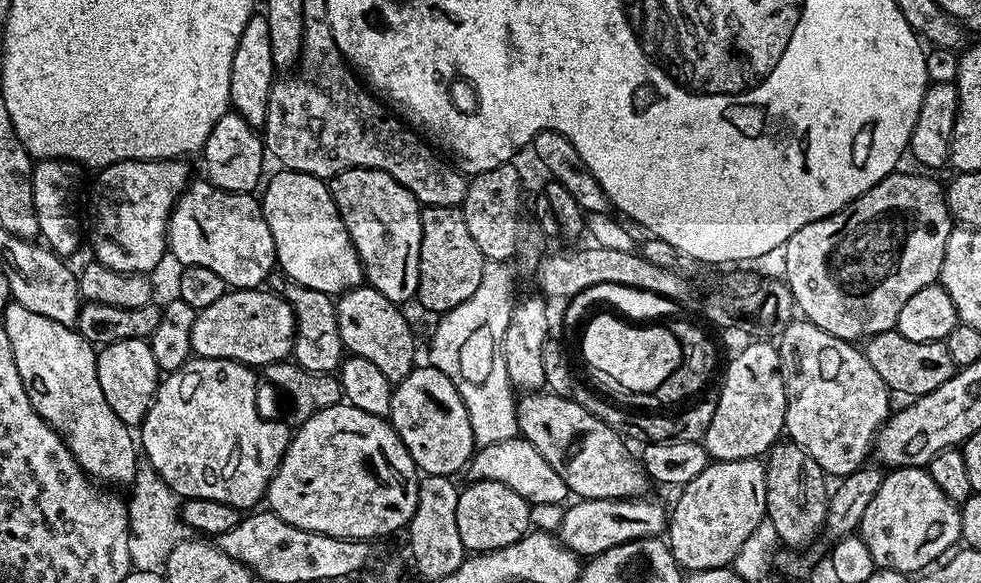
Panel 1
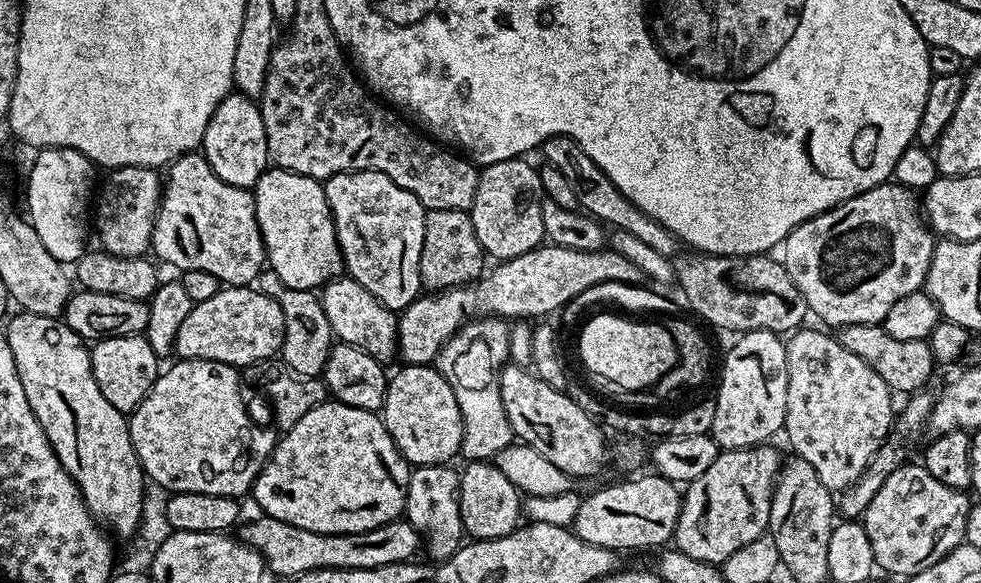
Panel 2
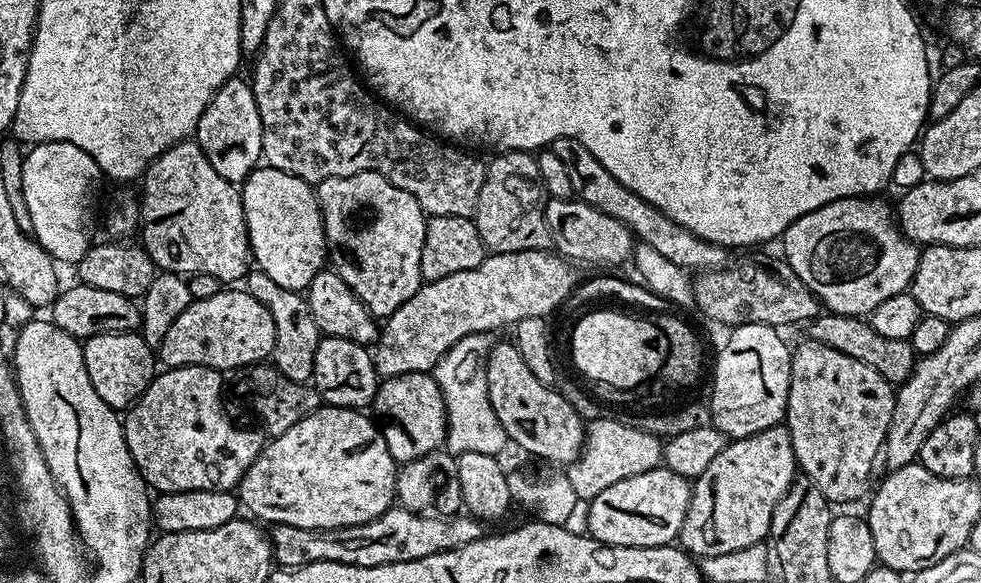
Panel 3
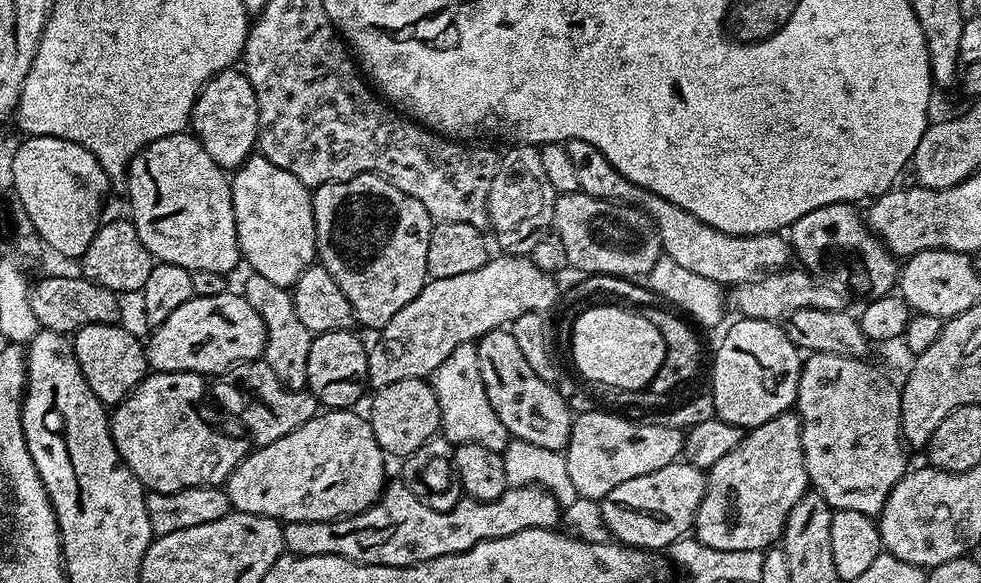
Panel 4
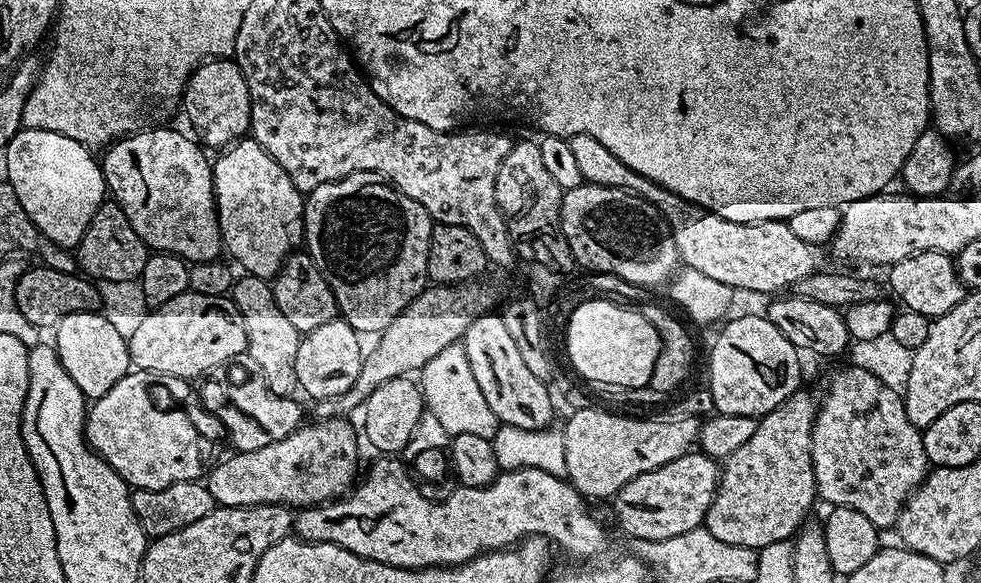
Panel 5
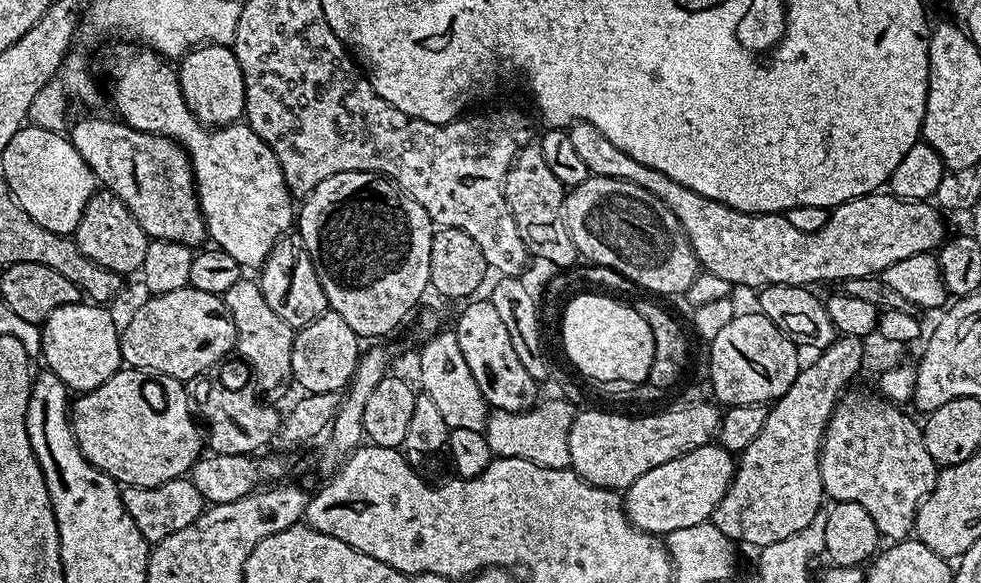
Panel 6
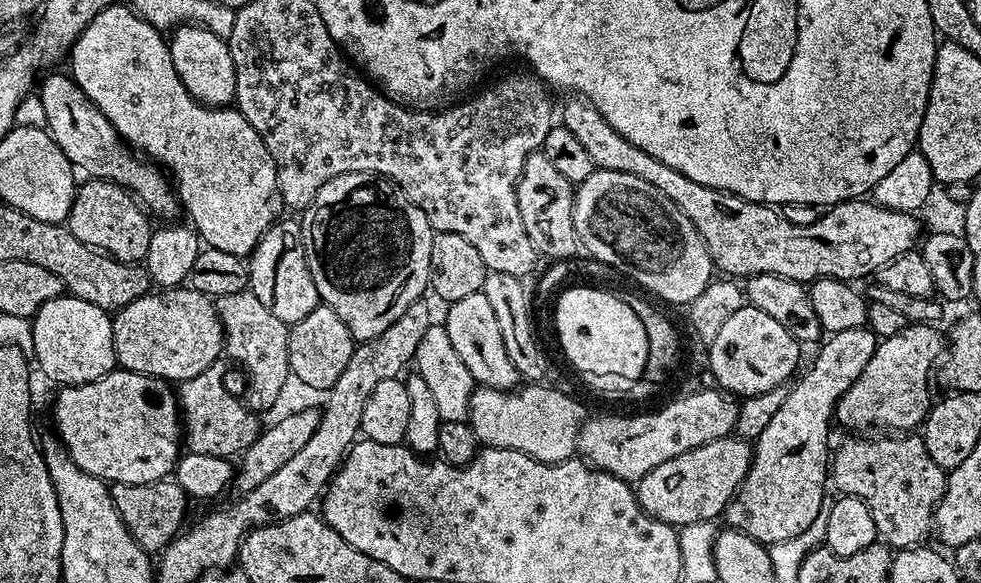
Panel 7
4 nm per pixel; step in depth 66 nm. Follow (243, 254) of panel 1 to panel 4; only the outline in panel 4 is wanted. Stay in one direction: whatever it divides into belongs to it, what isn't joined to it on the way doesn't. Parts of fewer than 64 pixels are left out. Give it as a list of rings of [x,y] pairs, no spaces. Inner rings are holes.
[[[185,130],[166,138],[158,138],[158,142],[150,142],[143,148],[128,164],[127,188],[128,204],[132,207],[132,225],[153,261],[182,266],[191,273],[214,270],[232,274],[236,267],[241,267],[242,257],[229,177],[225,169],[218,167],[214,158],[206,154],[202,142],[191,131]]]

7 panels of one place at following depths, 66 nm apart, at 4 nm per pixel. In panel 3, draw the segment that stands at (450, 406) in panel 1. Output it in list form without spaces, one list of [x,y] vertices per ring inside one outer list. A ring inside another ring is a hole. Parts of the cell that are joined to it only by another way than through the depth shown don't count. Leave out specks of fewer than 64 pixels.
[[[411,372],[401,376],[390,376],[379,381],[374,401],[375,415],[382,421],[384,441],[390,450],[390,454],[398,462],[415,462],[424,456],[431,456],[436,448],[448,439],[448,411],[444,405],[444,392],[438,386],[435,375],[427,372]]]

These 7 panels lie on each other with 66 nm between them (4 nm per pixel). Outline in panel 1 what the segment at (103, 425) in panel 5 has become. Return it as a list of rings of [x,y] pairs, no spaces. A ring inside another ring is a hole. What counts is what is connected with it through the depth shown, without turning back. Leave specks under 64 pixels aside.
[[[190,358],[177,372],[167,373],[161,379],[159,388],[156,389],[156,397],[146,414],[146,418],[138,426],[138,444],[142,449],[143,459],[170,486],[176,491],[177,496],[193,500],[194,498],[206,498],[214,502],[226,502],[230,506],[241,510],[252,510],[257,507],[256,504],[265,499],[268,484],[272,480],[273,474],[276,473],[276,467],[280,465],[280,459],[284,457],[284,451],[288,448],[288,443],[292,440],[292,432],[289,425],[283,424],[280,420],[263,420],[260,417],[260,408],[256,405],[256,376],[251,367],[247,364],[239,364],[237,360],[215,360],[214,358]]]

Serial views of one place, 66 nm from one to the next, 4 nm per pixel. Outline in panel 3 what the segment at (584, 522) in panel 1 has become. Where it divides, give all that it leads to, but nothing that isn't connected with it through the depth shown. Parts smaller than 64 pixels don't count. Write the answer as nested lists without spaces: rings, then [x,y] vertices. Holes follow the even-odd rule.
[[[663,466],[624,478],[587,501],[587,535],[614,546],[662,546],[673,543],[682,530],[691,497],[689,477],[674,474]]]

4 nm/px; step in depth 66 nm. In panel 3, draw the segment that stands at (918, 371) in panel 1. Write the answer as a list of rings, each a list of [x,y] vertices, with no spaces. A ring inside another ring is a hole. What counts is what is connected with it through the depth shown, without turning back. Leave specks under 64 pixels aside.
[[[828,312],[817,316],[807,328],[808,340],[830,346],[850,358],[858,358],[858,362],[866,362],[866,366],[878,370],[878,374],[882,374],[882,378],[886,378],[893,386],[899,386],[908,380],[918,361],[917,354],[908,340],[884,338],[872,329],[867,319],[859,316],[843,316],[837,312]]]

